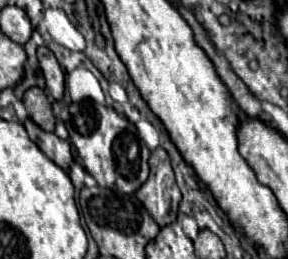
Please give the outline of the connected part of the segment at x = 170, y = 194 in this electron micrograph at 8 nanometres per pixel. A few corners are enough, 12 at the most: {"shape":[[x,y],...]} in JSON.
{"shape":[[152,151],[136,197],[160,227],[176,221],[182,195],[168,153]]}

